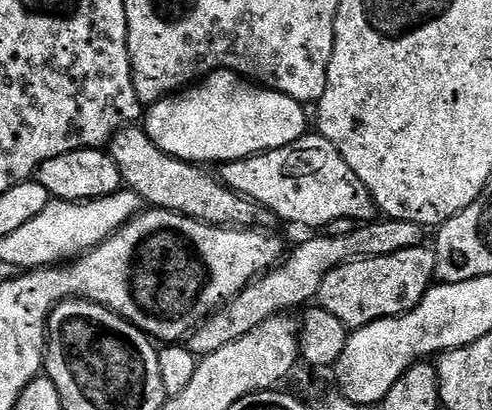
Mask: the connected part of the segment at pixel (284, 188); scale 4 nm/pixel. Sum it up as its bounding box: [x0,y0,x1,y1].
[217,135,377,231]

